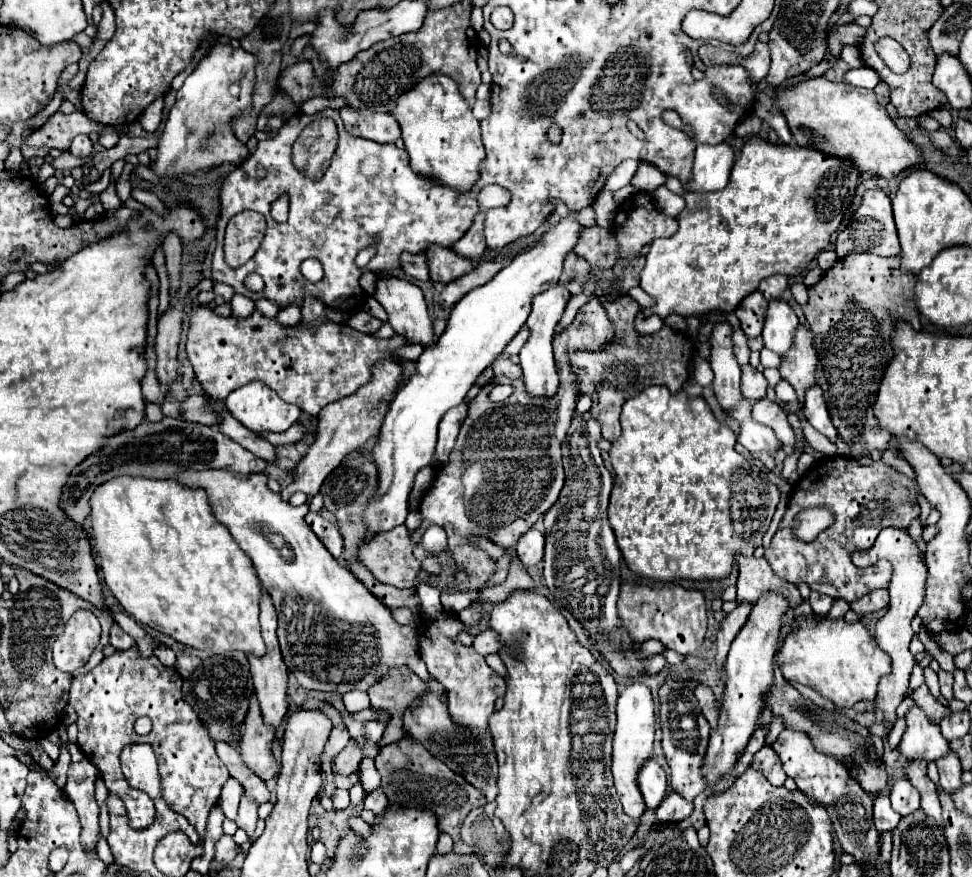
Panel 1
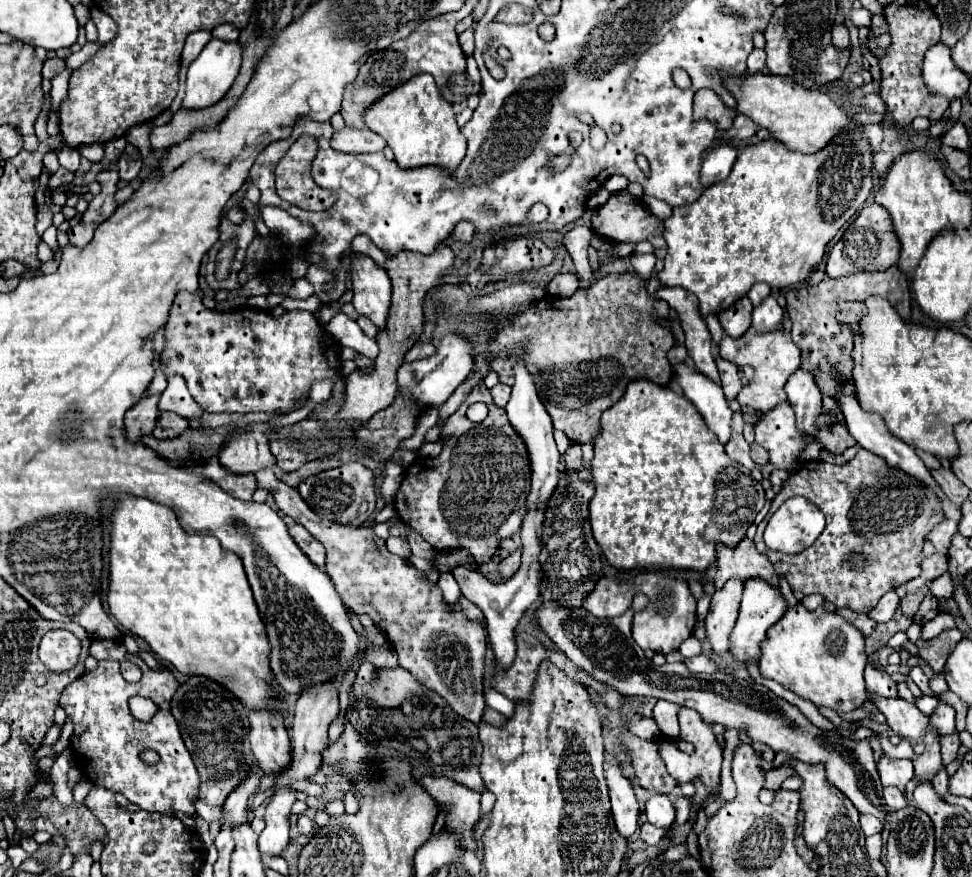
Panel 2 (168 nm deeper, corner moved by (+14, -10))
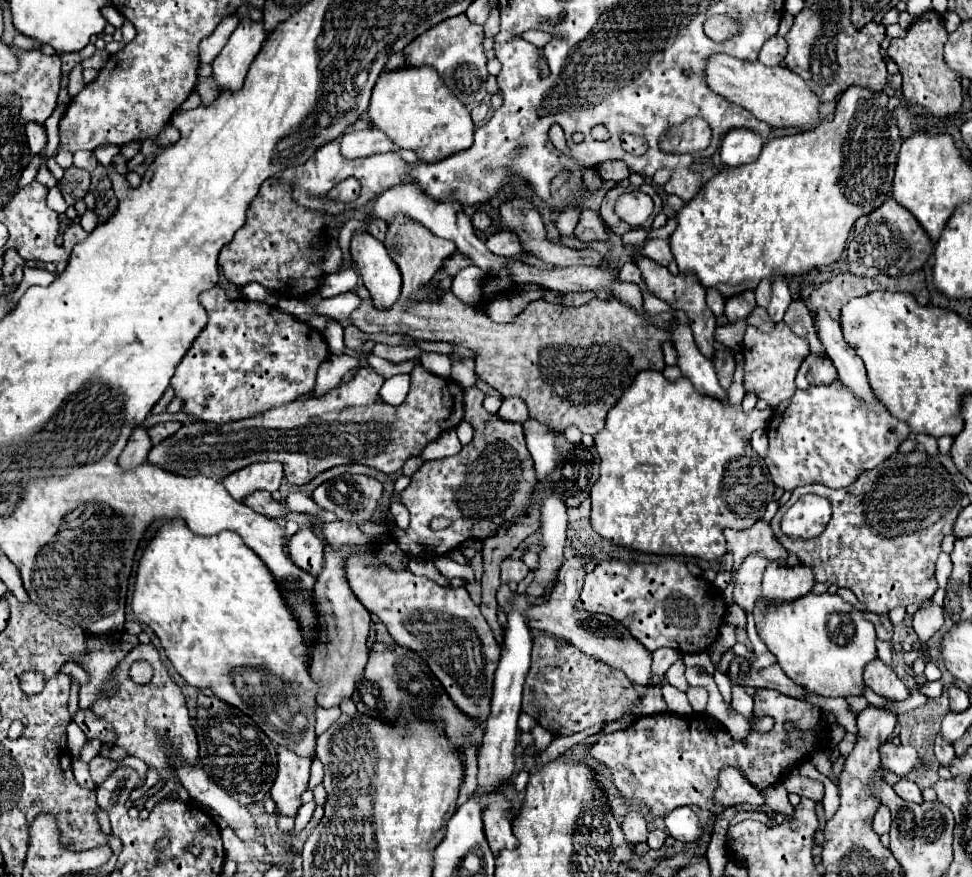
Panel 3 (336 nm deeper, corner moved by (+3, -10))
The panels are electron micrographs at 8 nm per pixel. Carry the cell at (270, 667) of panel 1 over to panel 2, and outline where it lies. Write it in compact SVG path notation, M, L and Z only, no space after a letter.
M252 710L248 738L258 766L266 776L280 774L292 762L292 744L278 714Z

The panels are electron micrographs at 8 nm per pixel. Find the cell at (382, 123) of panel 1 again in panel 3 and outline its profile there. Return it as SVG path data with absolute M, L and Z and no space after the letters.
M379 128L359 130L359 132L347 132L343 138L339 138L341 154L345 158L363 158L373 154L383 154L393 150L393 142L383 134Z

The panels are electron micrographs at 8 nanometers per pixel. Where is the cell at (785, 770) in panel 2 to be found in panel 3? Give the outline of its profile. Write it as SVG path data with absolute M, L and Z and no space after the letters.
M789 774L789 776L785 776L785 778L781 780L781 784L785 786L787 792L795 792L795 794L799 794L801 798L811 798L811 800L815 800L815 802L821 802L821 800L823 800L823 784L817 782L817 780L805 778L805 776L801 776L801 774L797 774L797 776Z

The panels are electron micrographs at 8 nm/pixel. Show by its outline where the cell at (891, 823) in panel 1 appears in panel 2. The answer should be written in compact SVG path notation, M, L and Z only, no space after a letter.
M862 814L860 816L860 826L862 826L864 836L872 836L872 834L882 832L882 822L872 814Z

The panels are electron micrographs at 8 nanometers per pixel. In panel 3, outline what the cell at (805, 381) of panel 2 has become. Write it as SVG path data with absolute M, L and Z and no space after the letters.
M809 354L797 374L797 388L807 390L817 384L831 384L837 378L837 370L829 358L821 358L817 354Z

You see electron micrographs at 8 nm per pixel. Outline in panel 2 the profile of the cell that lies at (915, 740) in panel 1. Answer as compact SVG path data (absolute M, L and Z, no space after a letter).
M868 694L868 700L876 704L876 708L886 716L888 726L894 734L904 736L912 742L922 740L928 730L928 716L924 716L914 704L902 698L882 698L876 694Z

